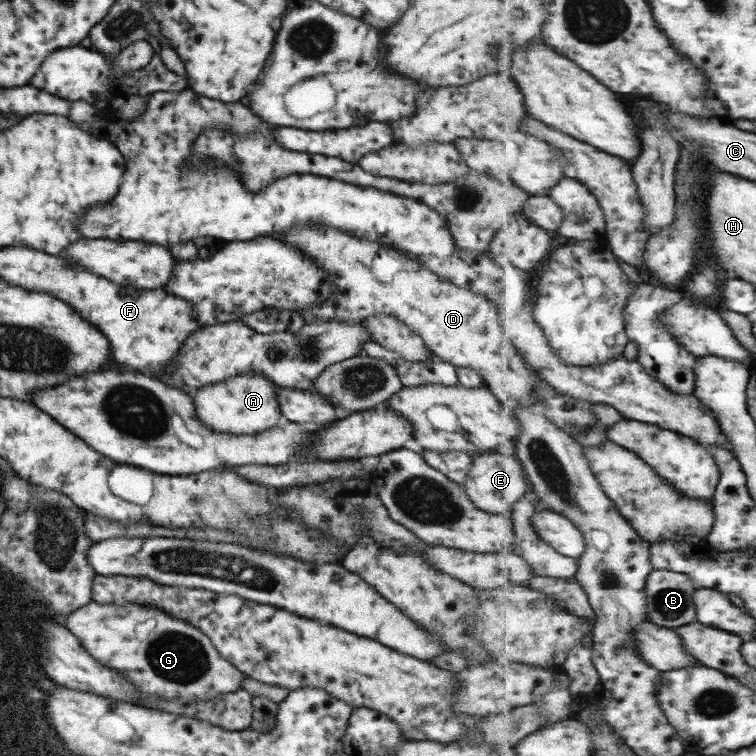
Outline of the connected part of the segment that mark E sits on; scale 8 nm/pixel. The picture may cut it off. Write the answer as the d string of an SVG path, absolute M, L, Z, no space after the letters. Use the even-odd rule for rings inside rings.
M513 451L491 452L485 456L473 458L463 484L465 484L463 489L469 496L469 500L479 510L485 510L489 514L511 514L515 504L527 494L527 488L529 488L525 469L519 458L513 456Z

